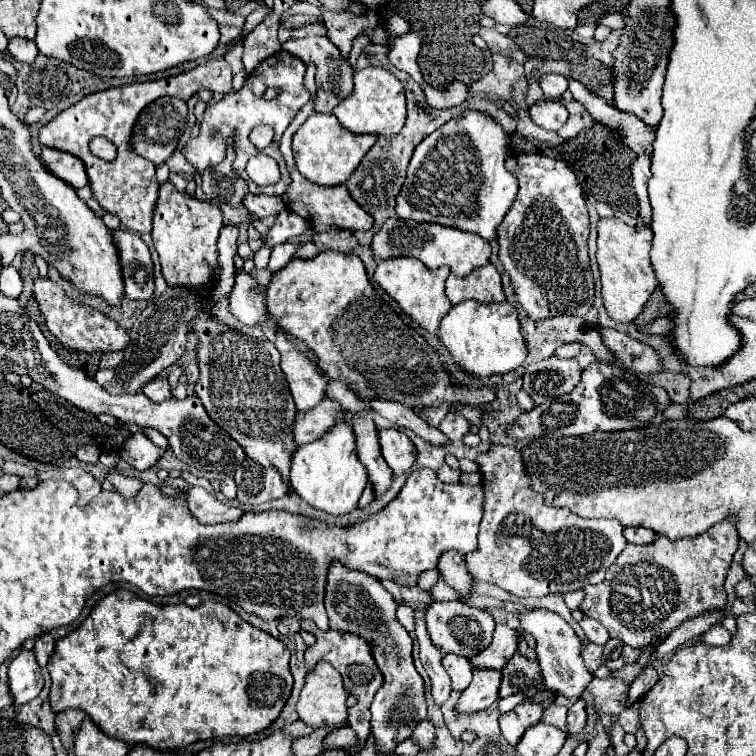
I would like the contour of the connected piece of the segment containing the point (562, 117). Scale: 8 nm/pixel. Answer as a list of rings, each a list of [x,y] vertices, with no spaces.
[[[546,99],[546,101],[533,104],[529,108],[529,114],[532,121],[542,125],[544,129],[560,129],[568,119],[566,107],[554,99]]]

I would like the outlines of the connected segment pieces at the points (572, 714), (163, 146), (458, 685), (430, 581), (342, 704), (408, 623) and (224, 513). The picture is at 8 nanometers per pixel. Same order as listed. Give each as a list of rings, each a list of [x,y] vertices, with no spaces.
[[[580,697],[570,709],[568,709],[568,727],[570,733],[580,733],[586,725],[586,709],[584,709],[584,699]]]
[[[160,97],[140,113],[138,123],[134,125],[134,133],[132,133],[132,147],[144,159],[152,161],[154,165],[160,165],[176,151],[178,139],[186,131],[186,127],[188,127],[186,103],[182,99]]]
[[[444,655],[442,665],[452,679],[452,689],[464,691],[464,687],[472,681],[472,667],[468,667],[468,659],[460,655]]]
[[[430,569],[430,571],[424,571],[418,579],[418,587],[426,593],[430,593],[434,589],[434,585],[438,583],[438,571],[436,569]]]
[[[318,661],[314,665],[312,671],[306,673],[306,683],[302,687],[300,693],[300,701],[298,701],[298,715],[306,725],[312,727],[324,727],[324,725],[332,725],[332,727],[344,727],[348,723],[348,707],[346,707],[346,699],[348,693],[344,691],[342,685],[342,675],[326,661]]]
[[[400,605],[398,607],[398,619],[406,627],[408,633],[414,633],[414,609],[410,609],[408,605]]]
[[[190,487],[186,491],[186,505],[188,505],[188,511],[200,523],[208,523],[208,525],[236,521],[244,513],[242,509],[238,509],[234,505],[226,505],[226,503],[218,501],[214,495],[204,491],[202,487]]]

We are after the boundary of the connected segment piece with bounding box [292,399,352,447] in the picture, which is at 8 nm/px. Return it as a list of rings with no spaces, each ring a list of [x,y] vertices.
[[[322,399],[316,407],[308,411],[298,411],[294,419],[294,427],[292,427],[292,437],[296,447],[304,443],[312,443],[316,437],[324,435],[332,427],[332,421],[338,413],[342,413],[346,421],[352,419],[352,413],[340,411],[340,403],[332,399]]]

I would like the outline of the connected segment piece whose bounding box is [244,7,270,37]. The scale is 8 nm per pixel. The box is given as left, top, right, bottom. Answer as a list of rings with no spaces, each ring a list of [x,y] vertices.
[[[260,7],[260,9],[254,9],[248,17],[246,17],[246,23],[244,23],[244,37],[260,23],[264,21],[264,17],[270,13],[270,7]]]

